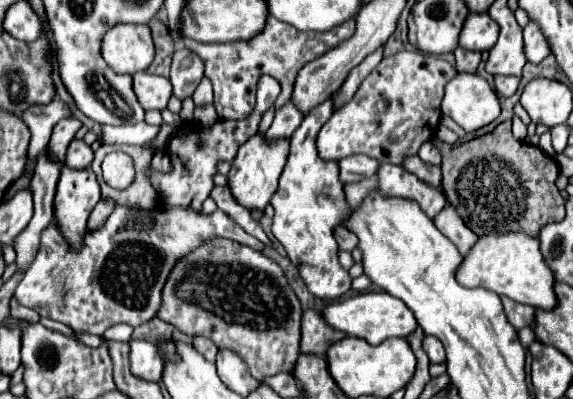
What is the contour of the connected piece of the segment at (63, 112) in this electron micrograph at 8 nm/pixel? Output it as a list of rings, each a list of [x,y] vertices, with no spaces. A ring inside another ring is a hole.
[[[54,98],[50,104],[46,106],[32,106],[22,114],[22,120],[26,122],[26,126],[32,132],[32,140],[30,140],[30,148],[28,148],[28,162],[32,162],[36,158],[36,154],[40,154],[52,134],[52,128],[60,122],[60,118],[68,118],[72,116],[70,108],[66,102],[62,102],[60,98]]]

